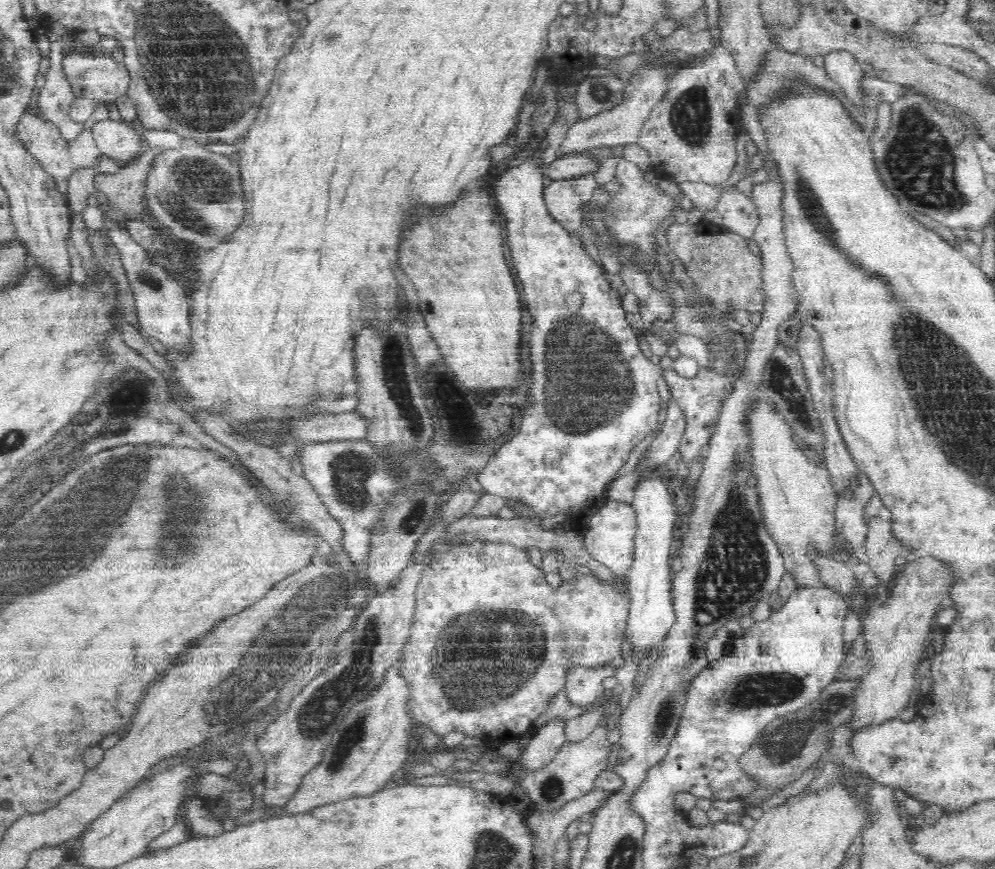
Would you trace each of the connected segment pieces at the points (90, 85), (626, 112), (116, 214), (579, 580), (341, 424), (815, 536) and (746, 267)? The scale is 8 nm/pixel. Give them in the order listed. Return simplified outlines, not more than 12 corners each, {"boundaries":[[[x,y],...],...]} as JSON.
{"boundaries":[[[72,44],[63,71],[73,94],[94,101],[91,131],[127,94],[131,74],[99,46]],[[665,65],[626,77],[622,104],[571,124],[559,156],[636,144]],[[156,148],[95,185],[108,203],[104,218],[128,233],[142,220],[144,180]],[[605,500],[548,584],[527,549],[444,536],[396,665],[442,738],[535,731],[622,656],[638,513]],[[355,411],[298,424],[306,443],[362,441],[366,424]],[[783,417],[751,418],[754,474],[772,538],[797,584],[820,578],[805,551],[833,542],[829,473]],[[674,223],[669,252],[701,295],[760,312],[762,261],[714,223]]]}

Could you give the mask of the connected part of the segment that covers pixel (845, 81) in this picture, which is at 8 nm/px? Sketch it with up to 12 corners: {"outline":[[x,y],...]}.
{"outline":[[846,50],[824,54],[823,70],[861,109],[864,70]]}

